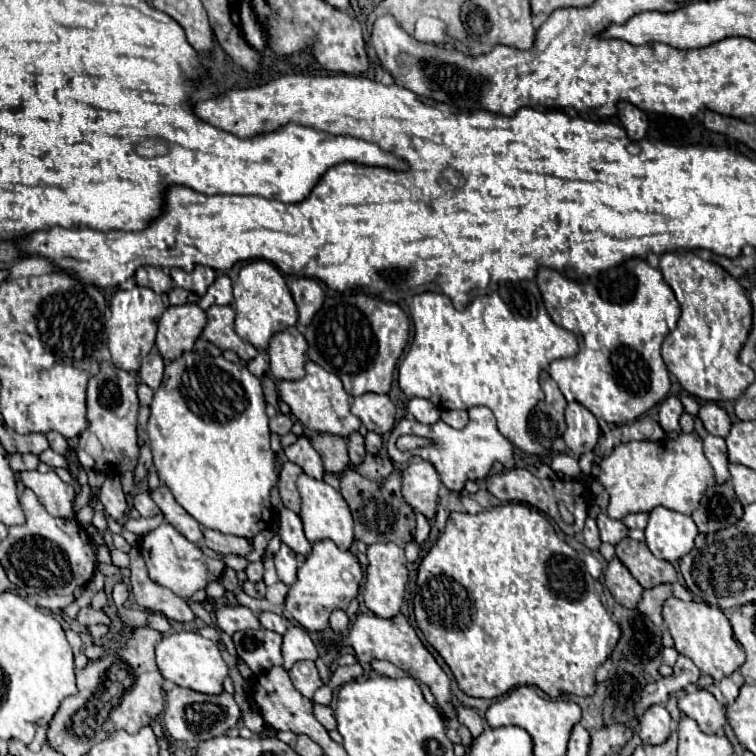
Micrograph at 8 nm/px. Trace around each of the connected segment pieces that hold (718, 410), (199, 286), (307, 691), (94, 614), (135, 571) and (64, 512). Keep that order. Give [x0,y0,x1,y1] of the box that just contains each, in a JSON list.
[[699,402,731,438],[171,266,215,296],[289,660,323,698],[77,608,111,626],[129,548,195,622],[21,470,75,518]]

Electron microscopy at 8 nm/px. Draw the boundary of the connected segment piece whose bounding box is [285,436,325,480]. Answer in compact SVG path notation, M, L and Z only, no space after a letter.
M301 436L295 444L287 446L285 456L289 462L297 464L305 474L313 476L315 480L323 480L325 470L323 470L321 456L315 452L315 448L311 446L311 442L305 436Z

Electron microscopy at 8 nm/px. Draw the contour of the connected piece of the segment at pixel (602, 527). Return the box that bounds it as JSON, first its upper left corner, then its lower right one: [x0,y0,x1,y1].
[597,514,627,544]

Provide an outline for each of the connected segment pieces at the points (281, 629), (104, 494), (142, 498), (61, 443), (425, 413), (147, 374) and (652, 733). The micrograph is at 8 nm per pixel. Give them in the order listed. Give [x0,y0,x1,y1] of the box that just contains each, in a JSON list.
[[259,612,289,636],[99,476,127,520],[133,492,159,518],[45,432,67,454],[407,398,439,424],[139,348,163,390],[639,704,671,744]]

